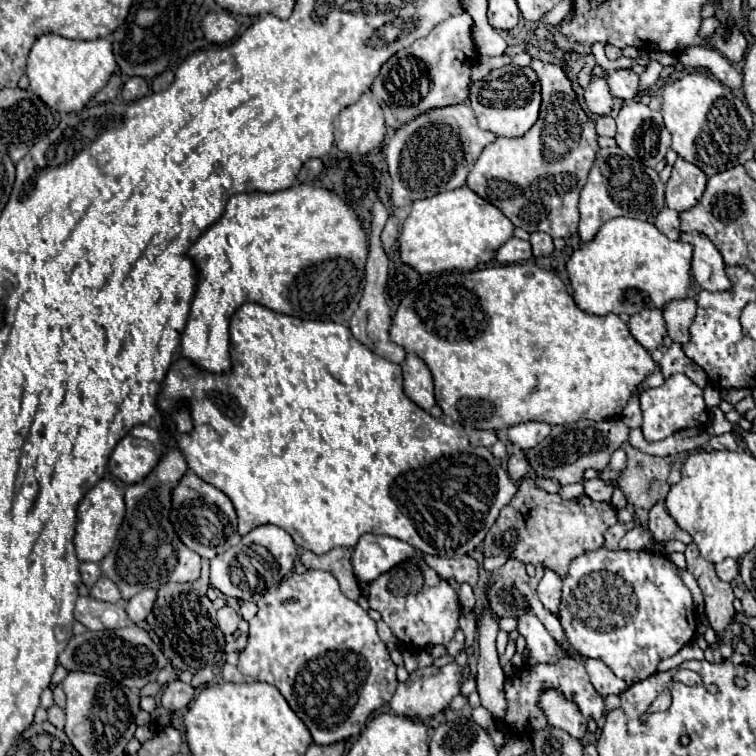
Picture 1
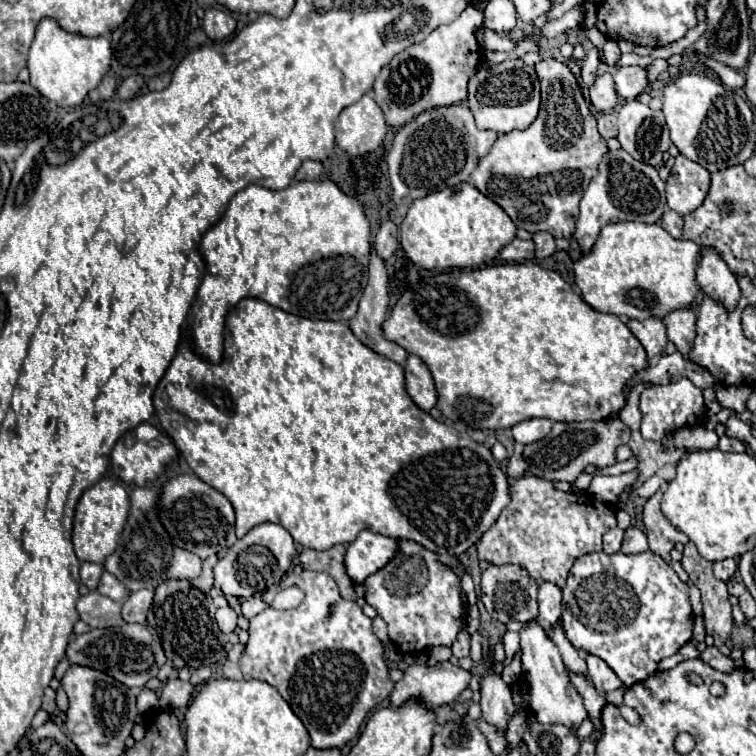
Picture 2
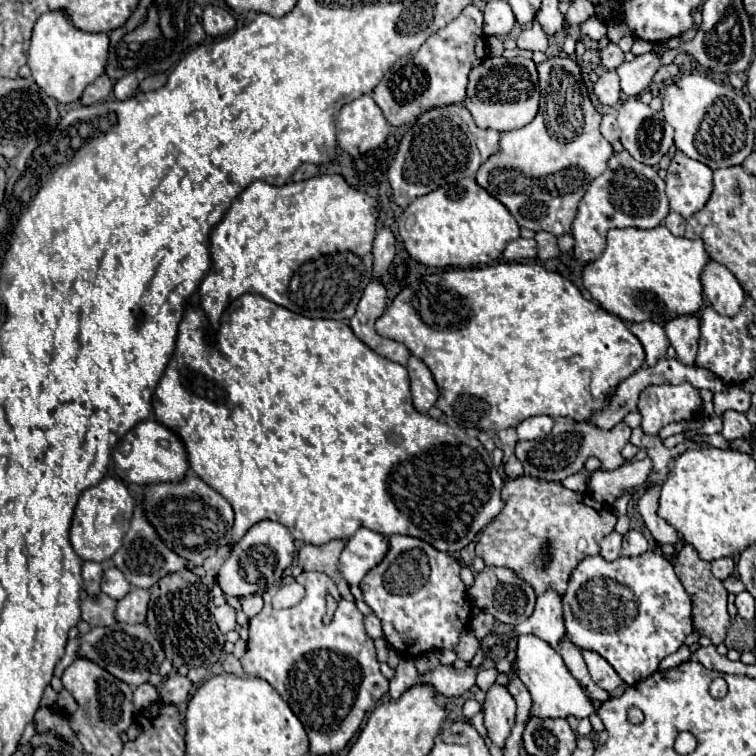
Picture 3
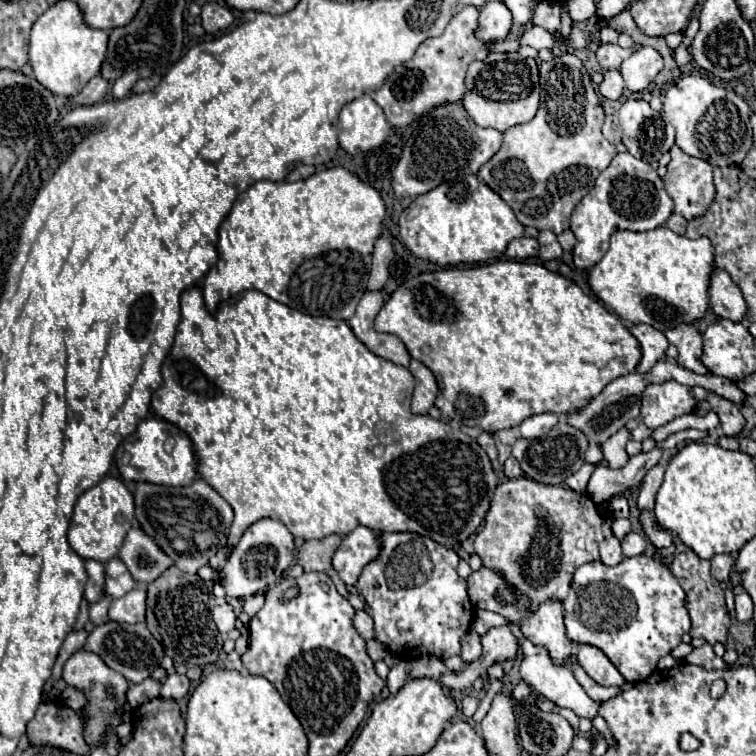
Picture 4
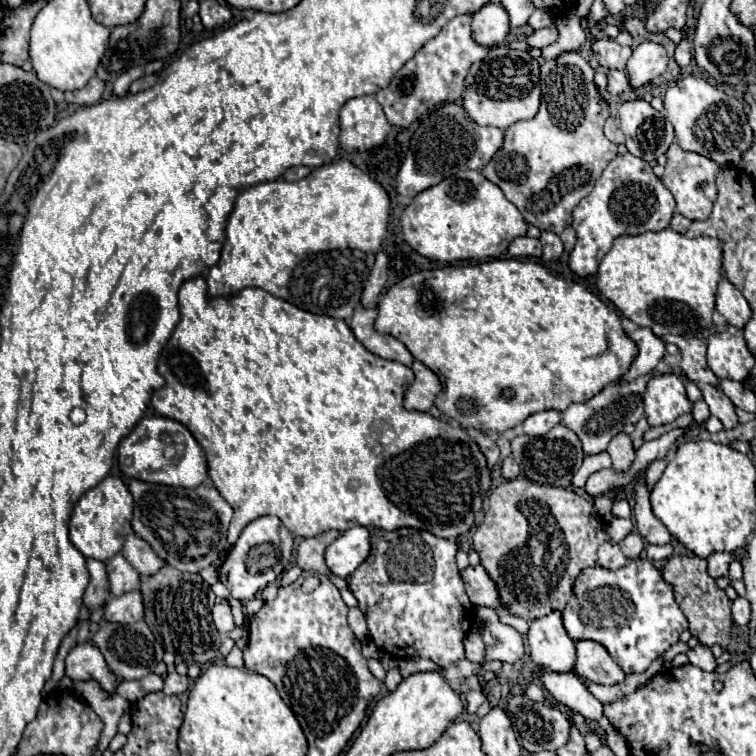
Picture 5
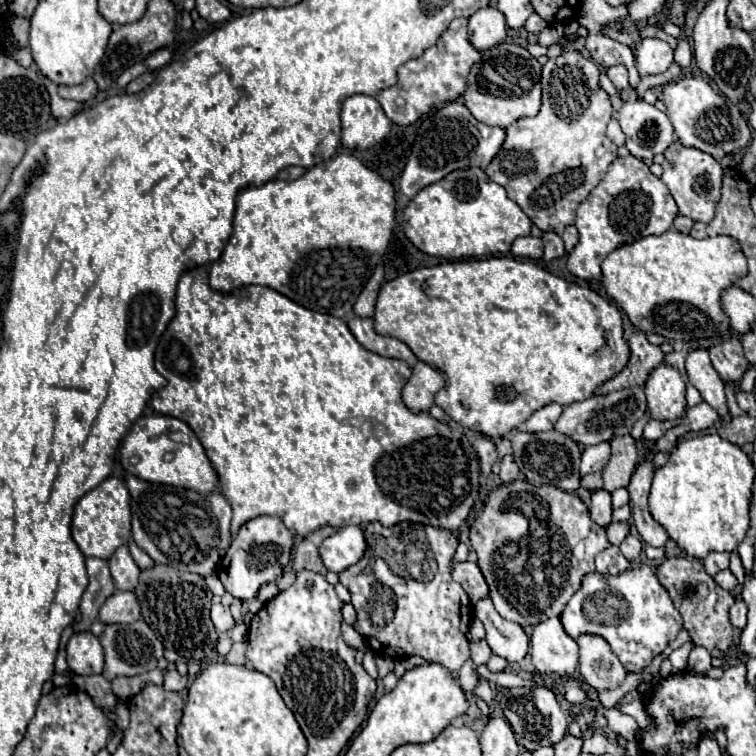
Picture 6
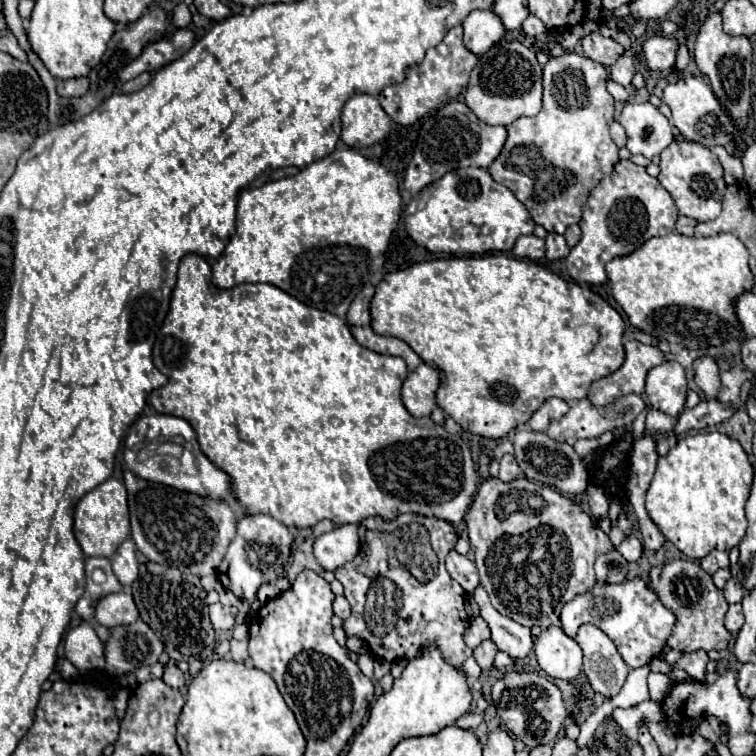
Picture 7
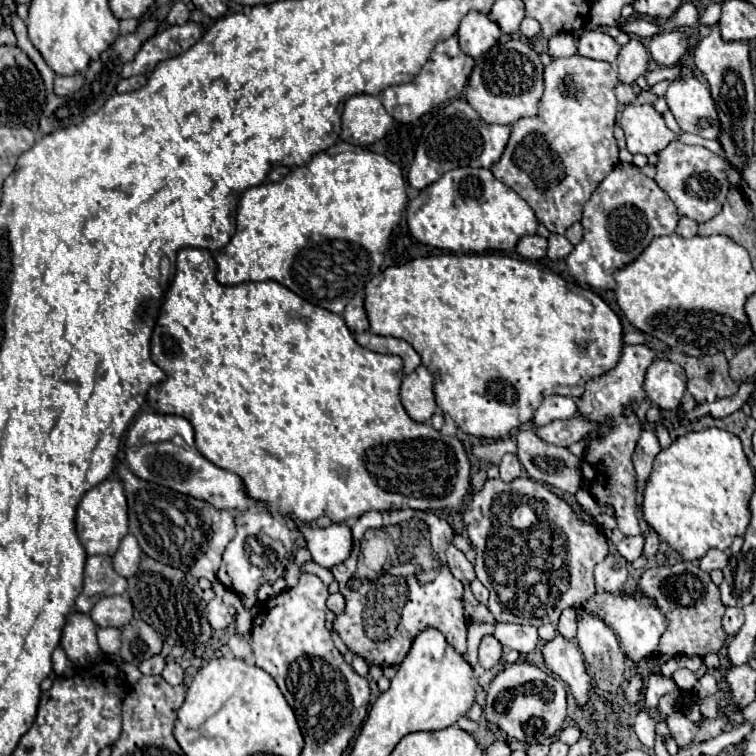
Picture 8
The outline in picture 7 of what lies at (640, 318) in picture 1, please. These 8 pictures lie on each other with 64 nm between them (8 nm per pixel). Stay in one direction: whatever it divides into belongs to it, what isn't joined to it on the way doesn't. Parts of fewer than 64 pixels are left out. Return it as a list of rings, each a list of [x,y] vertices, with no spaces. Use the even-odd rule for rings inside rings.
[[[628,338],[624,342],[626,348],[626,360],[624,364],[610,376],[596,380],[588,392],[588,400],[596,406],[608,404],[608,400],[614,400],[616,396],[636,392],[644,394],[644,380],[650,368],[664,362],[664,354],[660,348],[642,344],[634,338]]]

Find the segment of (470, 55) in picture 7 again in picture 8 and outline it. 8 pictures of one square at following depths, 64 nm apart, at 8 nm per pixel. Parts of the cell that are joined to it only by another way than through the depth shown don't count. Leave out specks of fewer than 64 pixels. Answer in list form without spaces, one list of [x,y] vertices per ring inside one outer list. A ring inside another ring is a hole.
[[[458,34],[442,40],[440,44],[436,44],[436,52],[432,54],[432,58],[428,60],[428,64],[422,68],[422,72],[410,82],[410,84],[402,84],[402,86],[390,86],[380,94],[382,106],[386,108],[386,112],[402,122],[402,124],[410,124],[416,122],[420,116],[424,116],[426,112],[430,112],[432,108],[450,102],[454,98],[458,98],[458,94],[464,90],[468,76],[474,68],[474,58],[464,54],[458,46]]]

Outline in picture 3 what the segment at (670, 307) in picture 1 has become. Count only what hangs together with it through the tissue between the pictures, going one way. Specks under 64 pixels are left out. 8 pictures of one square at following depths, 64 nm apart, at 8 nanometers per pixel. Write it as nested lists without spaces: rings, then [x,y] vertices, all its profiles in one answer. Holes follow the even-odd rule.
[[[694,314],[676,316],[676,318],[668,320],[668,324],[664,328],[666,328],[666,336],[668,336],[670,344],[676,348],[678,360],[684,364],[694,364],[696,344],[700,338],[698,318]]]

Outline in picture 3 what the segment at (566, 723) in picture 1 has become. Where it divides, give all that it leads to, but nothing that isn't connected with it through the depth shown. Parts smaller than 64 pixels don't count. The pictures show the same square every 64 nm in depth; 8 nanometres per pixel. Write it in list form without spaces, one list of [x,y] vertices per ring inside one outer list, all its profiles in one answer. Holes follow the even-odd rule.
[[[524,634],[518,638],[518,678],[532,694],[532,716],[538,716],[542,720],[546,718],[568,718],[574,716],[576,720],[582,720],[590,714],[594,714],[592,702],[582,690],[582,686],[574,680],[574,676],[568,672],[562,656],[542,638],[534,634]]]

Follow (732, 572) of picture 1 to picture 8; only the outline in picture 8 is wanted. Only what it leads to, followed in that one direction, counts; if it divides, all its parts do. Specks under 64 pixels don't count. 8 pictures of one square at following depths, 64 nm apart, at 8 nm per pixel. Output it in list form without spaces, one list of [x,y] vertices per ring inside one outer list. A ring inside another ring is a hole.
[[[708,550],[704,558],[700,558],[700,568],[704,572],[712,572],[716,568],[726,568],[728,564],[728,554],[722,550]]]

